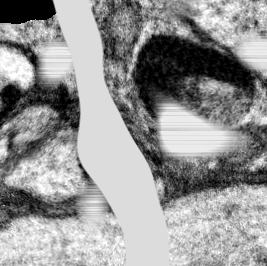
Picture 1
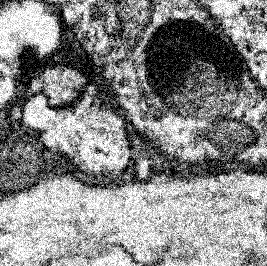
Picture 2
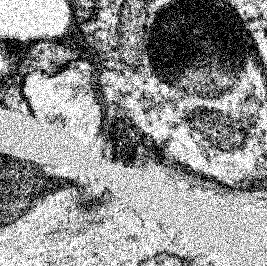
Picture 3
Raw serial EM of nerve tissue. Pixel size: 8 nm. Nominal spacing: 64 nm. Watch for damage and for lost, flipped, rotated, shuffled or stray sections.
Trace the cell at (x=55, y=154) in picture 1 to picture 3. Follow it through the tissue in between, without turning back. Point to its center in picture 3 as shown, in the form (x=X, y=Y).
(x=63, y=99)

